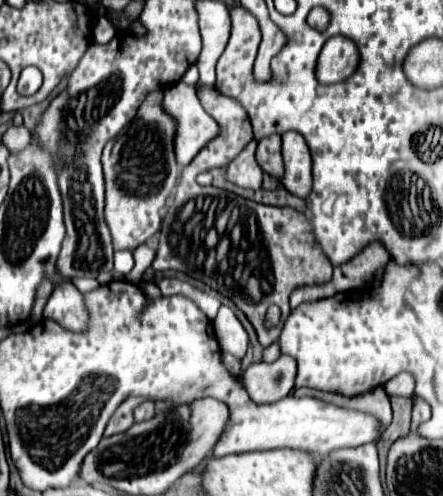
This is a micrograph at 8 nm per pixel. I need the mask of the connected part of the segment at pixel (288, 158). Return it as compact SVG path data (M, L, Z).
M295 131L283 135L283 161L285 175L281 183L285 189L297 197L307 197L311 193L311 155L303 135Z

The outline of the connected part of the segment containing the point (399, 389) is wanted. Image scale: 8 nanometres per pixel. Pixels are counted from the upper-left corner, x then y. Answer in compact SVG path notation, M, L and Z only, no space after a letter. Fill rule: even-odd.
M399 373L385 383L387 393L401 395L401 397L413 397L413 387L415 387L415 381L409 373Z

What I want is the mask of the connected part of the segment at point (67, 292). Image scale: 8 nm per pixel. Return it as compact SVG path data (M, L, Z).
M65 281L59 287L55 287L53 295L45 305L43 317L57 319L67 329L83 331L87 323L87 309L83 305L81 291L71 281Z

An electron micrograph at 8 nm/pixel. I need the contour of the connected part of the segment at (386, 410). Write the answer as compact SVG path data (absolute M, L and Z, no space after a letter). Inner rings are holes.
M303 387L303 389L295 389L293 391L297 397L317 397L321 401L327 401L327 403L333 403L333 405L339 405L339 407L345 407L345 409L355 409L355 411L365 411L373 417L377 417L381 423L383 423L383 429L387 429L391 425L391 405L389 405L389 399L383 391L383 387L377 387L369 393L363 393L359 397L343 397L343 395L335 395L335 393L325 393L325 391L315 391L315 389L309 389L309 387Z

